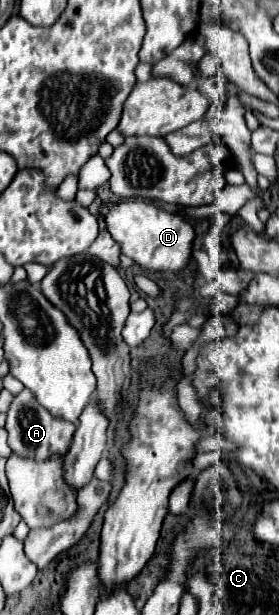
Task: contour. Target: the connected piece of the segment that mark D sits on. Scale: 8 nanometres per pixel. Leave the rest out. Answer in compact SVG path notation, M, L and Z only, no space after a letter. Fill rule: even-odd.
M103 201L99 213L107 223L111 237L121 245L123 255L131 257L137 265L151 271L179 271L187 265L191 257L193 227L175 213L163 211L153 203L143 201Z

